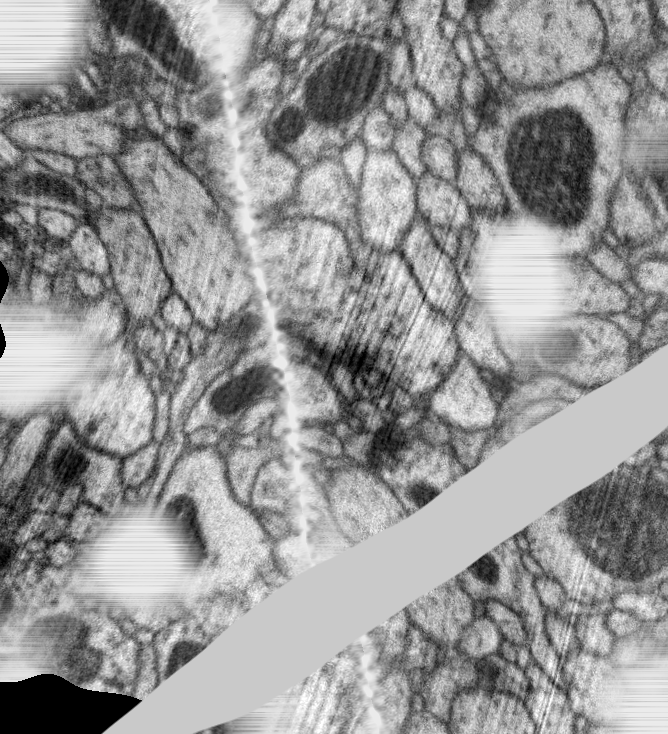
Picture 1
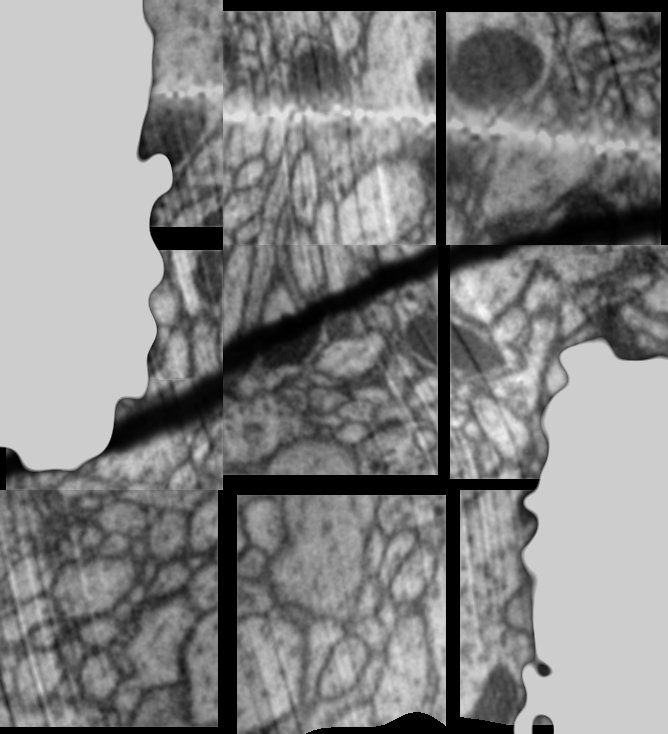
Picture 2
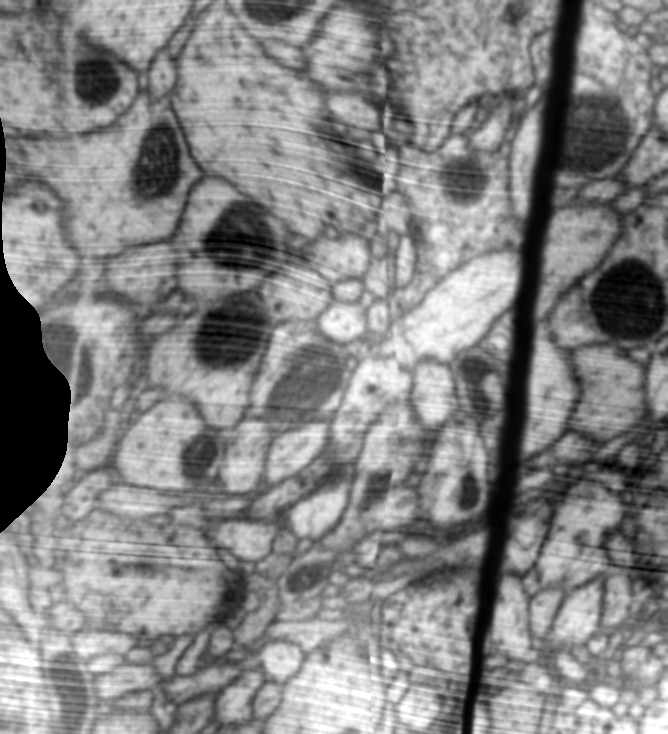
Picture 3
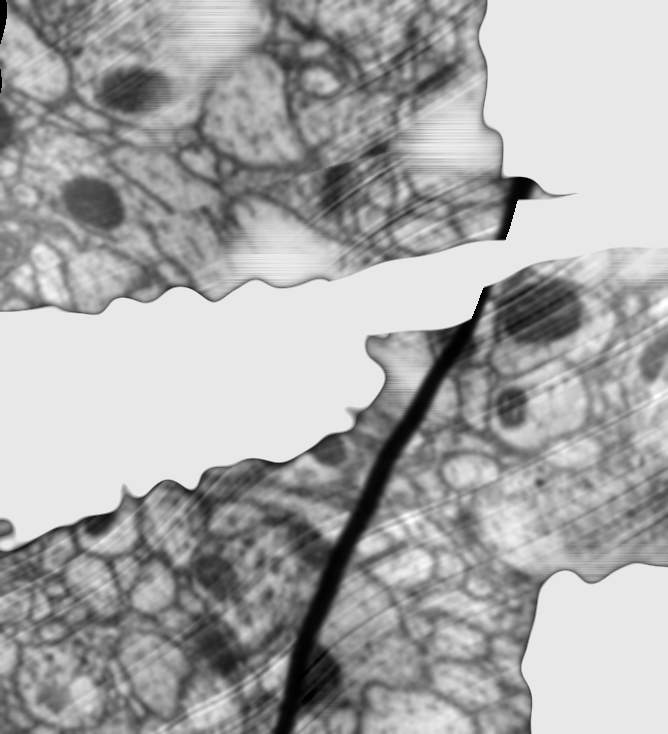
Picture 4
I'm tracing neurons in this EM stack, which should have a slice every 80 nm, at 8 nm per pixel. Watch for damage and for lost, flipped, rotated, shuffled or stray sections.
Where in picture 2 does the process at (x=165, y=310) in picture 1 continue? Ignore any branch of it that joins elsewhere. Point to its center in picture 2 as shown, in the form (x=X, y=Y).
(x=545, y=294)

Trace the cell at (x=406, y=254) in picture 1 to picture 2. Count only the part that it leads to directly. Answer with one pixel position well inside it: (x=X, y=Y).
(x=225, y=309)

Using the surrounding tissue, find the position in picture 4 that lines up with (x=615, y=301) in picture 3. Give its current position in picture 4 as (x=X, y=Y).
(x=104, y=198)

